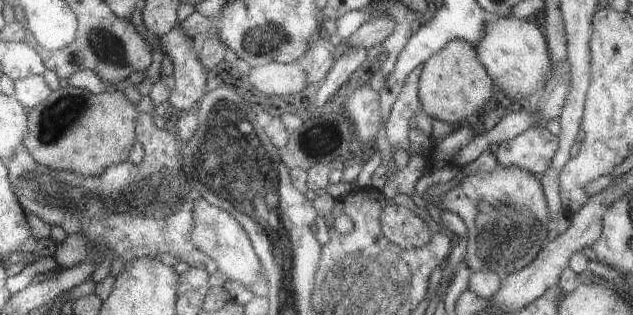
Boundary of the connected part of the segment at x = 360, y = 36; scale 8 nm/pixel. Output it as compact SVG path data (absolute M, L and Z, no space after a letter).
M374 18L362 26L358 26L348 38L346 38L346 48L366 48L370 50L374 44L382 44L394 30L396 22L394 18Z

